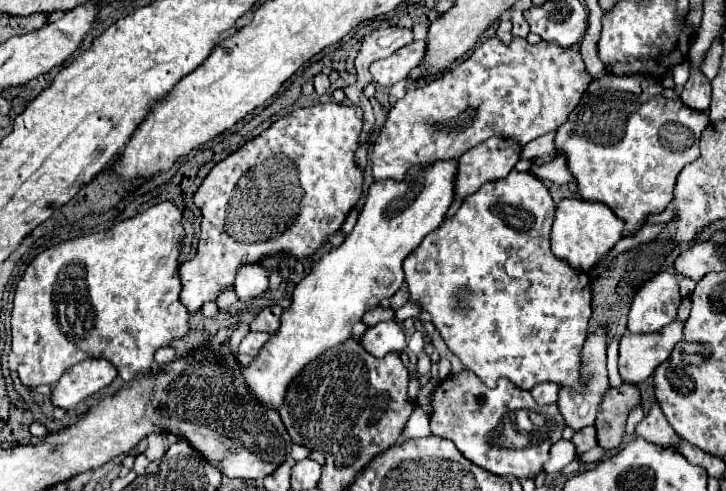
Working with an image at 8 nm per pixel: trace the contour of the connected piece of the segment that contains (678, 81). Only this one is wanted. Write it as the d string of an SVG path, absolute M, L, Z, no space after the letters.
M687 61L673 69L673 79L675 79L675 91L679 93L683 89L683 85L687 83L687 79L689 79L689 63Z

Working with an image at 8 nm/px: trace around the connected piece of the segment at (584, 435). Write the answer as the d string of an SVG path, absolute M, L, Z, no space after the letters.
M591 425L591 427L587 427L587 429L577 431L571 441L573 441L573 445L575 445L575 449L577 449L579 455L585 453L585 451L589 451L589 449L593 449L593 447L597 447L597 441L595 441L595 427Z

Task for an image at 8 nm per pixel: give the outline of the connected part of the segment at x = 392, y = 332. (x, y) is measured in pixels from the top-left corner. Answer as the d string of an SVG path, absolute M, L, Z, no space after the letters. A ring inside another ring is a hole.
M383 321L383 323L369 327L361 337L361 345L367 353L371 353L375 357L385 357L391 351L409 353L403 329L395 321Z

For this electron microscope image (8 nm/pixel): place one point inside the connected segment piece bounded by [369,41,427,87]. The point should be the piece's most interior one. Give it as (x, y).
(396, 67)

